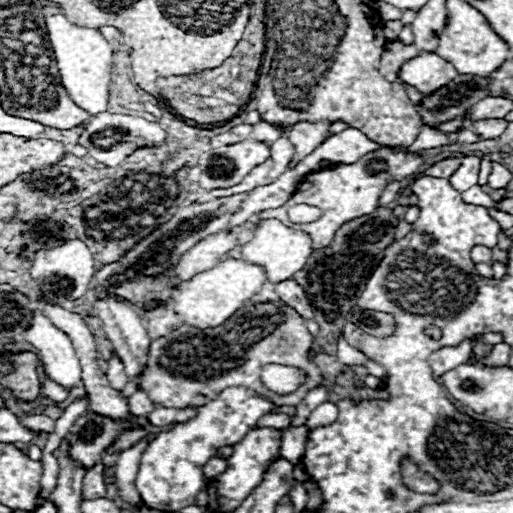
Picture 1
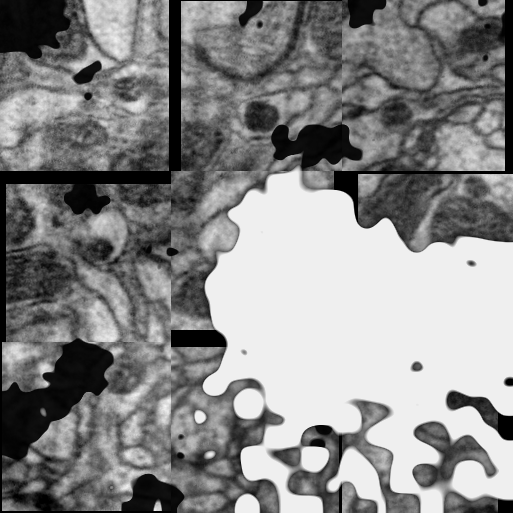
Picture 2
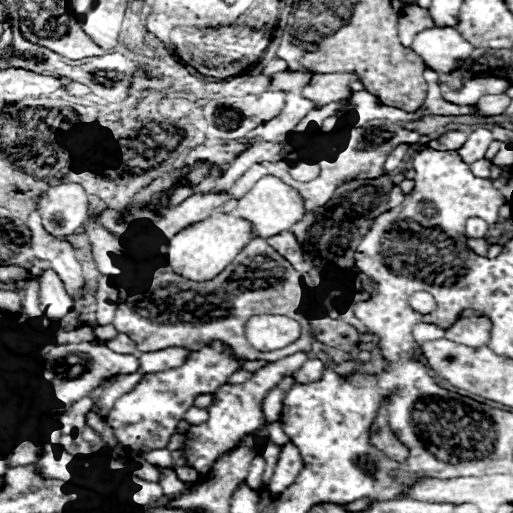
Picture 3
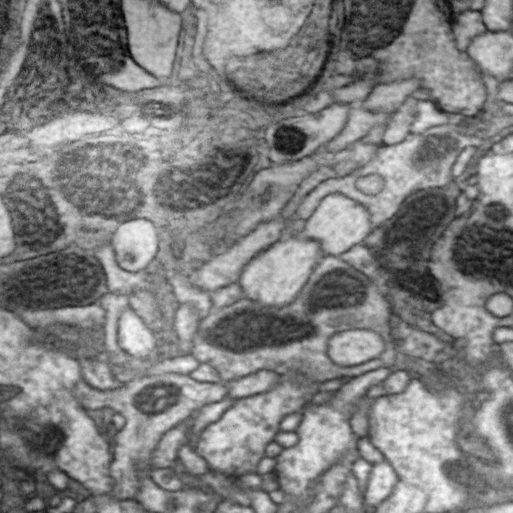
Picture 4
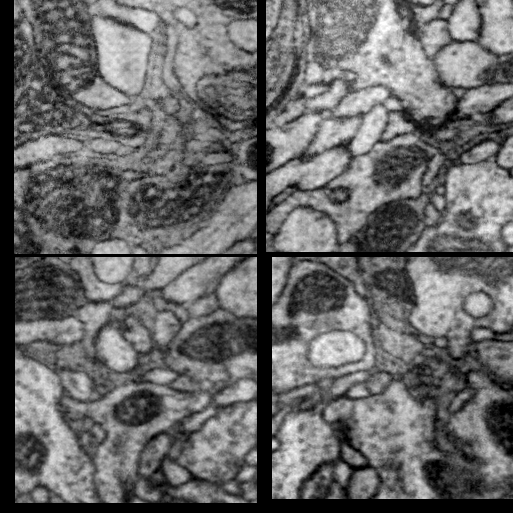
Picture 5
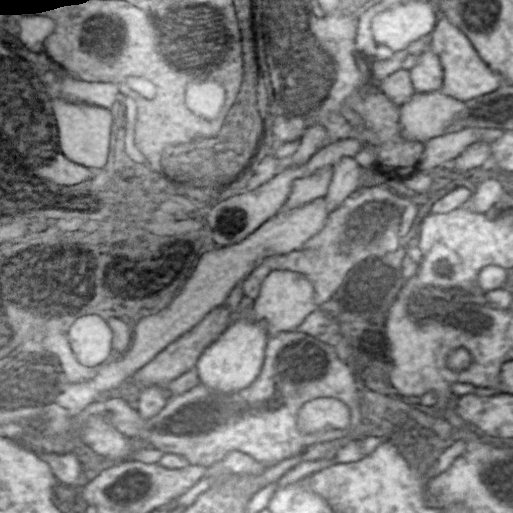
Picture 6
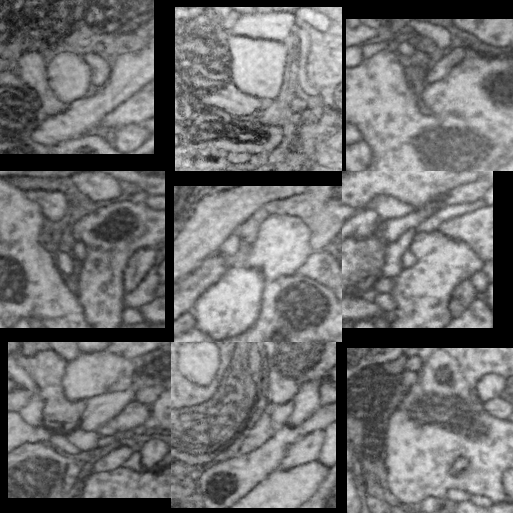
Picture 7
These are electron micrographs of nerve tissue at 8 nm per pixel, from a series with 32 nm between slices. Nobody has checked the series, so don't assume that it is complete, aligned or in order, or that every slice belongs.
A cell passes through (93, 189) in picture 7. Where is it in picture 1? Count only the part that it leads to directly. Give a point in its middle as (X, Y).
(57, 354)

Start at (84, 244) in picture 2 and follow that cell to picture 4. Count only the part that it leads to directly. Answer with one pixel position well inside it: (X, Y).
(135, 243)

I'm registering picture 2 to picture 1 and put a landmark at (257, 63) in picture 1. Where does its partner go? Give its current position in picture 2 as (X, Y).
(296, 12)

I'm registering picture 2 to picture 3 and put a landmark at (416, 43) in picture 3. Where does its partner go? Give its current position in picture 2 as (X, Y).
(422, 21)

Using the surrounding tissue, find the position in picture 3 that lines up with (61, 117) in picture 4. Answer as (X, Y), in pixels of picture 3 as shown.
(2, 76)

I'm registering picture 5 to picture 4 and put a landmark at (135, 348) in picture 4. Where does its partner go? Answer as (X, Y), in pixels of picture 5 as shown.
(114, 360)

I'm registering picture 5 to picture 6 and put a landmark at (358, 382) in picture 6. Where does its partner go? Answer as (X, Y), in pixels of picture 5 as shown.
(376, 318)

